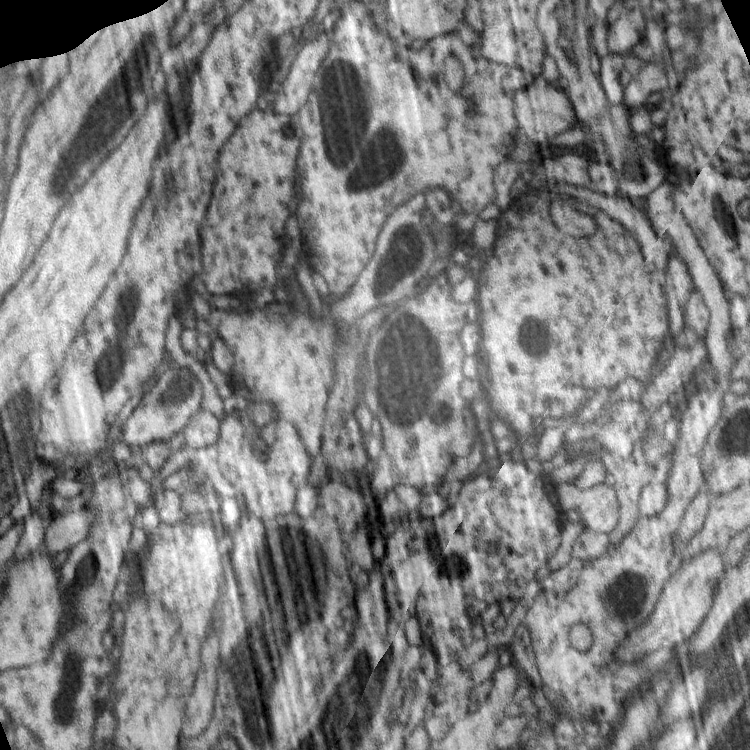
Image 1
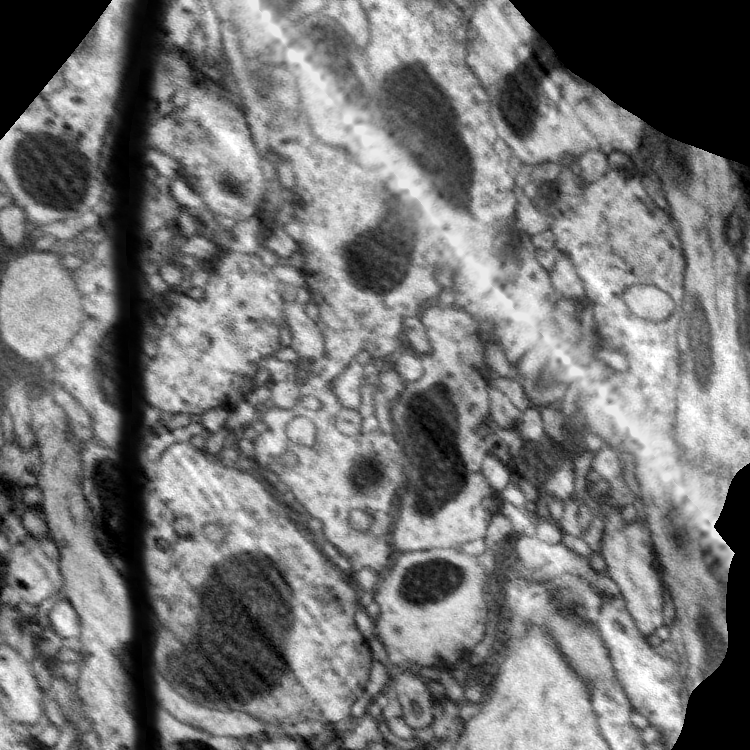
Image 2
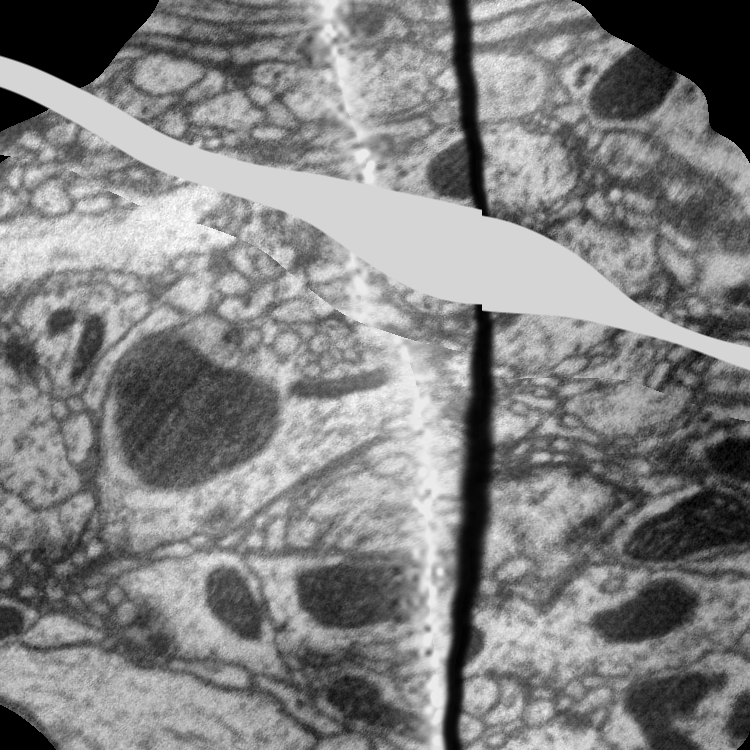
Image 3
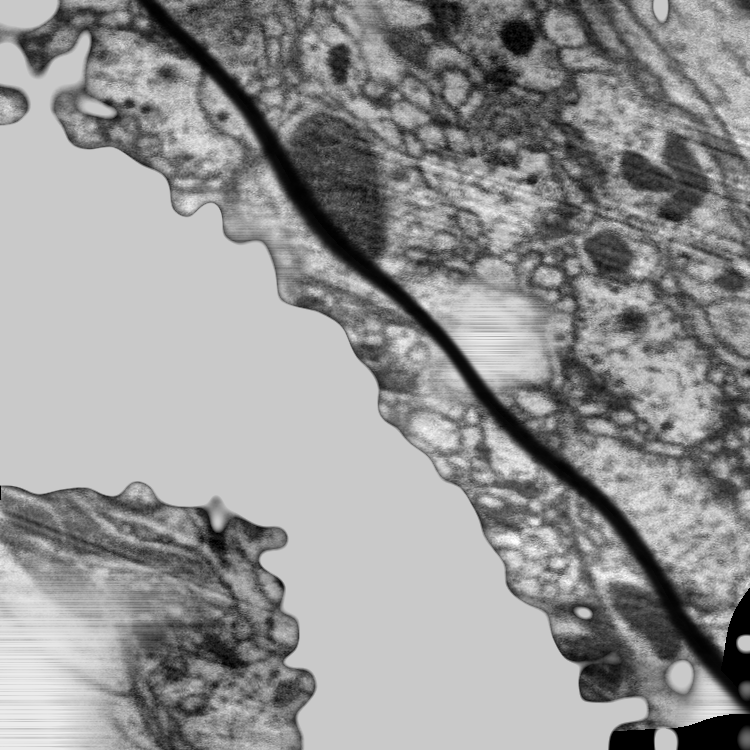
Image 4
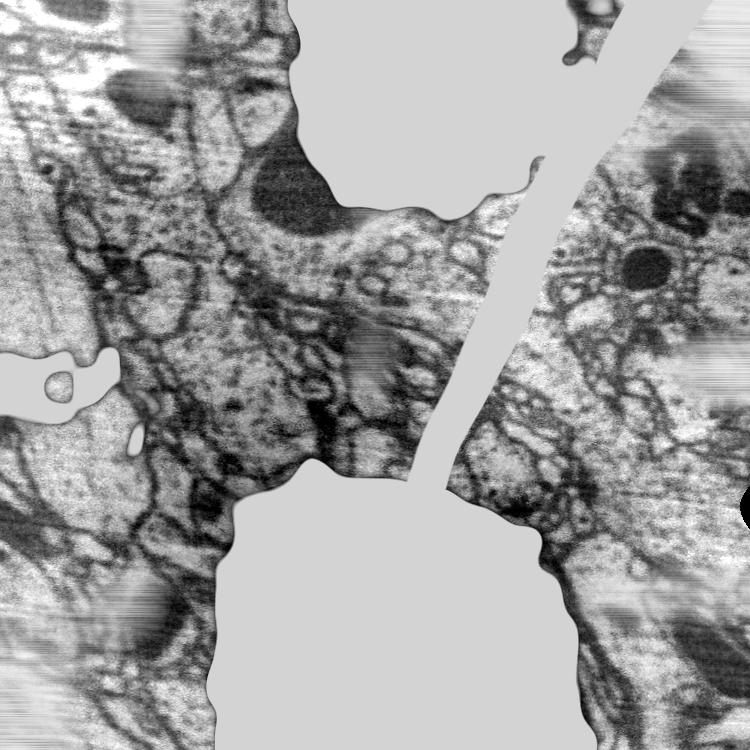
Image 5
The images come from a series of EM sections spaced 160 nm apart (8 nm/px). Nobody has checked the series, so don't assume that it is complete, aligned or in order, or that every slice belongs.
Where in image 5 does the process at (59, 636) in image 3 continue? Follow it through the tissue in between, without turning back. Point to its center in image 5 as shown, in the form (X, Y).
(81, 232)

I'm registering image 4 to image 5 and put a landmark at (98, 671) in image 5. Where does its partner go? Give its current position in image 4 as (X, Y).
(124, 682)

